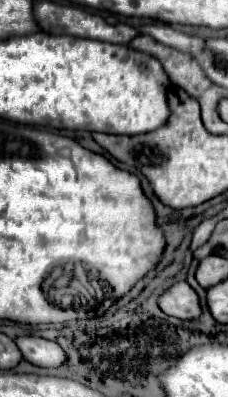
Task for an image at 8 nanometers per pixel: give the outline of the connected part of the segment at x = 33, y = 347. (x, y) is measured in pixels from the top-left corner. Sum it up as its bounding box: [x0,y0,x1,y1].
[16,335,64,367]

